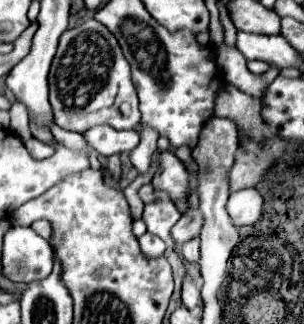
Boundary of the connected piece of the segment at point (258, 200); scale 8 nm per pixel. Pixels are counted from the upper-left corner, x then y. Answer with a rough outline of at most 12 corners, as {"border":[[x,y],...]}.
{"border":[[256,188],[230,194],[226,210],[236,226],[256,224],[264,198]]}

